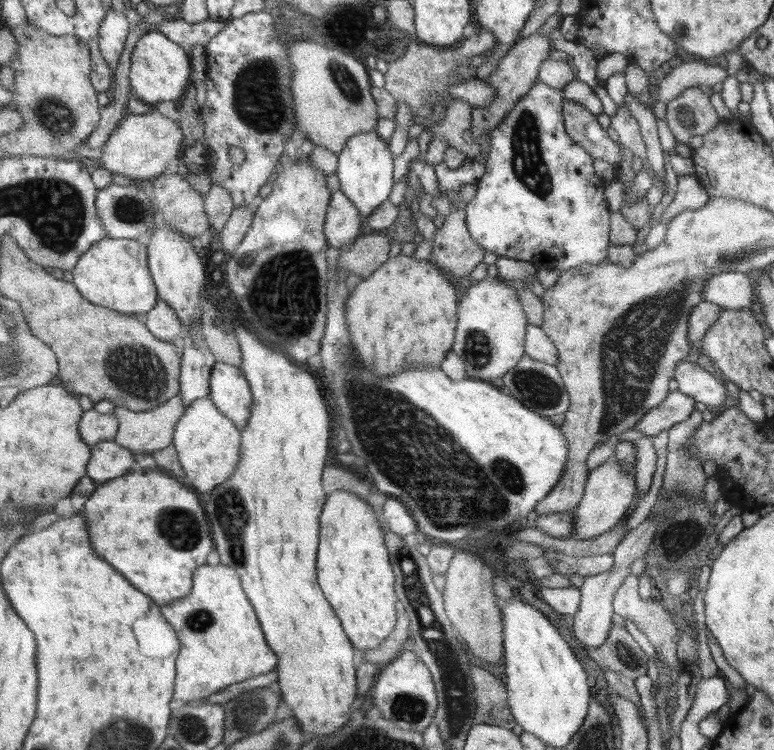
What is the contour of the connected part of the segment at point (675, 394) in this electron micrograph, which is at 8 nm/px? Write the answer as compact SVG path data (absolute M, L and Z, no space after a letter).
M679 389L668 393L668 396L658 406L651 408L634 428L641 430L646 437L658 436L663 430L686 421L695 411L696 401L691 396L679 392Z

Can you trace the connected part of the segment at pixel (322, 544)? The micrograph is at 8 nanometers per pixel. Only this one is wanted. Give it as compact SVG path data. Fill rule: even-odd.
M348 490L328 495L320 513L317 581L347 637L361 652L376 648L396 624L395 576L379 514L378 504L370 504L367 498Z

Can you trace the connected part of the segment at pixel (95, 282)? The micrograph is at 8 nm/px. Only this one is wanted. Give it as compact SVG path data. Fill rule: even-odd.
M103 238L80 255L68 278L88 302L122 314L143 317L159 301L148 268L145 241Z

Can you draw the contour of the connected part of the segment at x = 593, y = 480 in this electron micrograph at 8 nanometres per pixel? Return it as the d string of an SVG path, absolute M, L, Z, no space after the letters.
M610 457L604 464L593 468L588 473L586 485L584 486L584 495L574 509L574 540L590 540L594 536L608 532L618 525L618 522L625 516L629 509L636 491L635 473L623 471L623 466L618 457Z

